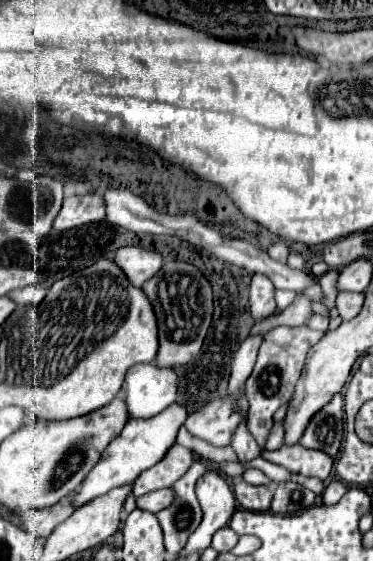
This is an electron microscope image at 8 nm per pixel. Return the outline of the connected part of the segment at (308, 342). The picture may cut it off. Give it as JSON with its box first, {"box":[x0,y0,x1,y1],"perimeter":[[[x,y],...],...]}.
{"box":[246,325,324,445],"perimeter":[[[304,325],[302,327],[276,327],[264,335],[256,367],[246,383],[246,399],[250,405],[248,407],[248,429],[260,445],[266,443],[266,437],[272,427],[274,411],[280,405],[288,403],[288,399],[292,397],[292,391],[302,373],[304,359],[306,359],[310,347],[314,343],[318,343],[322,337],[324,337],[322,331],[312,331]]]}

